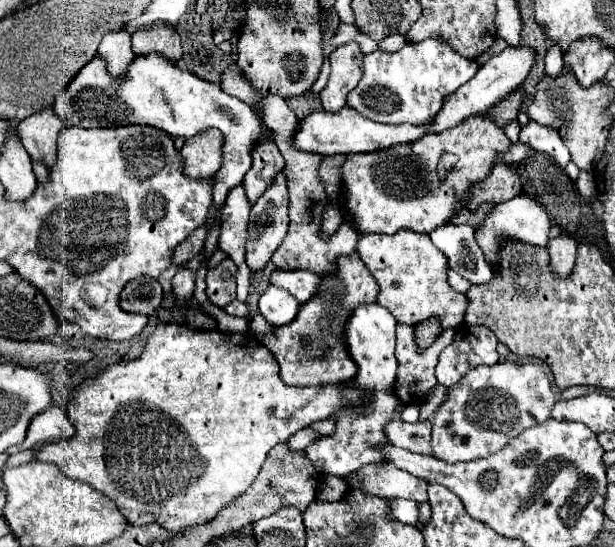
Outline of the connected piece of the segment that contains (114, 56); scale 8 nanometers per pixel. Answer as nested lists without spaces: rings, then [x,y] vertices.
[[[126,30],[106,34],[98,46],[98,54],[106,60],[108,72],[112,76],[122,76],[130,60],[134,60],[134,52],[130,48],[130,34]]]

